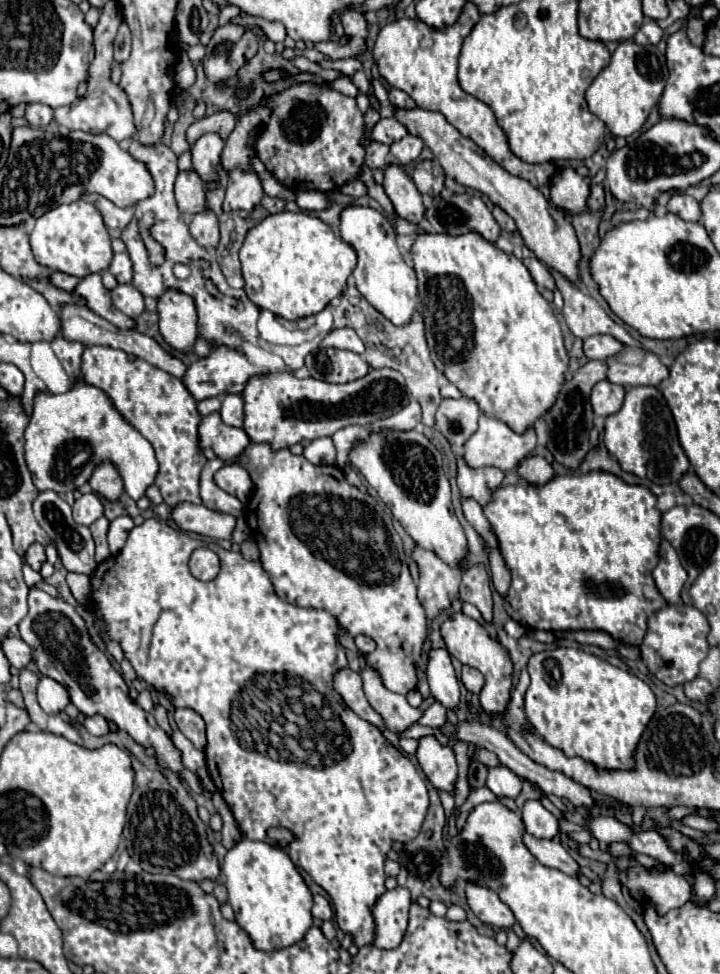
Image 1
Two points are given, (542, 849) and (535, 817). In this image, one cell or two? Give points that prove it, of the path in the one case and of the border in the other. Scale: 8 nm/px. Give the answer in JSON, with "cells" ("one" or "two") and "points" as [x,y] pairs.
{"cells":"two","points":[[525,830],[527,830],[527,833],[533,835],[533,837],[539,839],[549,840],[557,837]]}

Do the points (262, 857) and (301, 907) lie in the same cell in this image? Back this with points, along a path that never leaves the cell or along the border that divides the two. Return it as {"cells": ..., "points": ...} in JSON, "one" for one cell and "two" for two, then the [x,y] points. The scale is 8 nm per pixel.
{"cells":"one","points":[[299,907]]}

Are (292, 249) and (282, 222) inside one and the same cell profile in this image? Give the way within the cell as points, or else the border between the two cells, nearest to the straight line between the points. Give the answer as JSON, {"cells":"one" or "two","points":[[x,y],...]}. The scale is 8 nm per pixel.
{"cells":"one","points":[[286,235]]}

